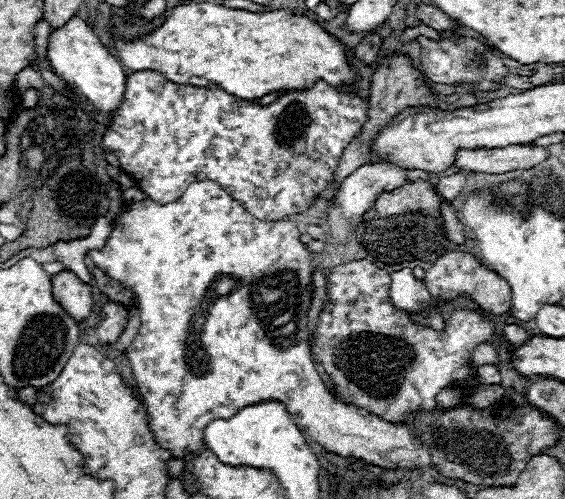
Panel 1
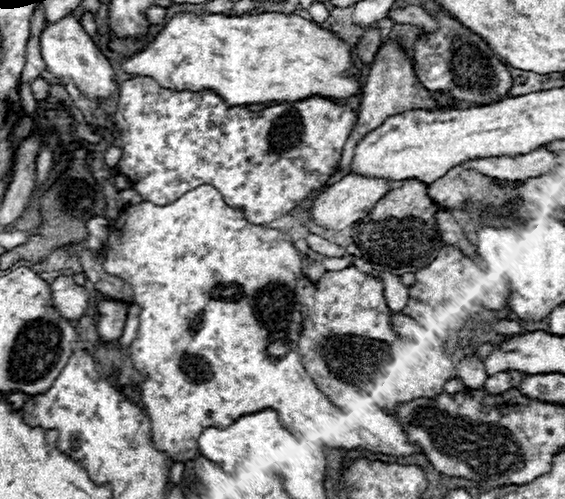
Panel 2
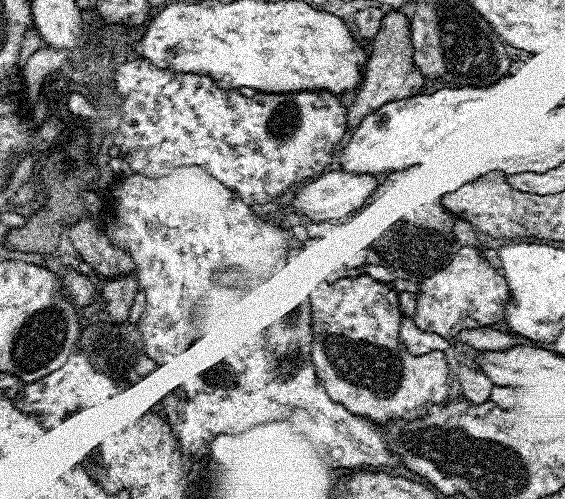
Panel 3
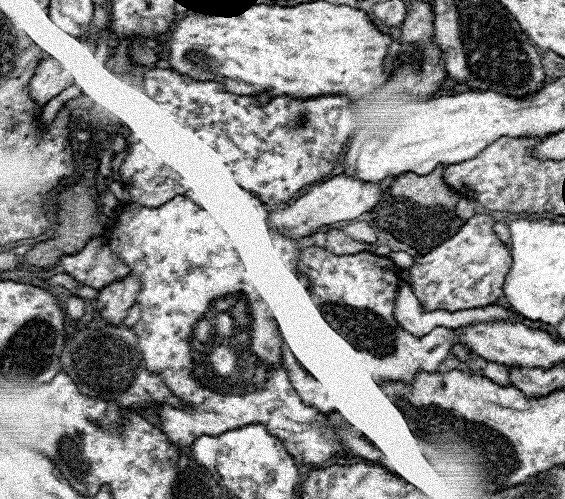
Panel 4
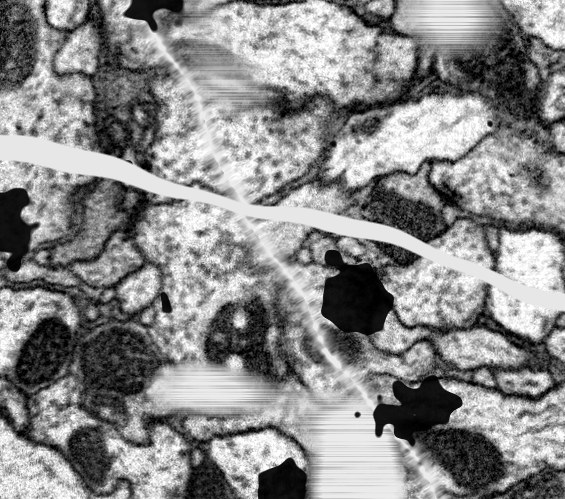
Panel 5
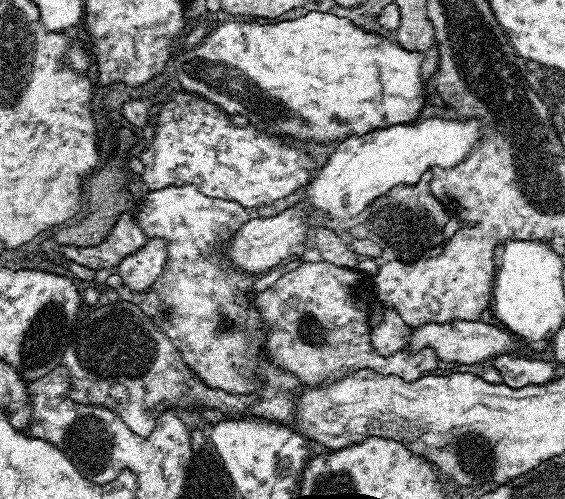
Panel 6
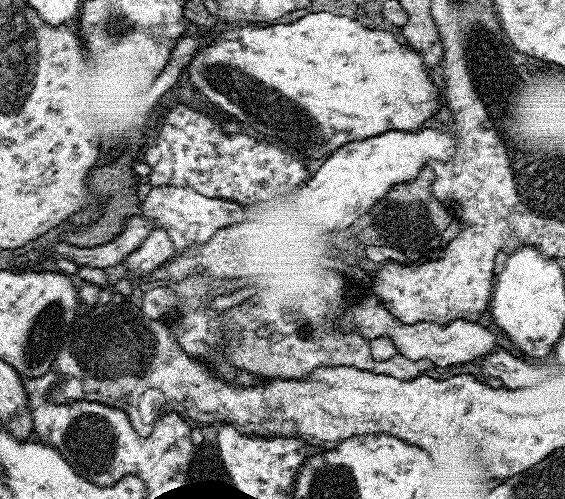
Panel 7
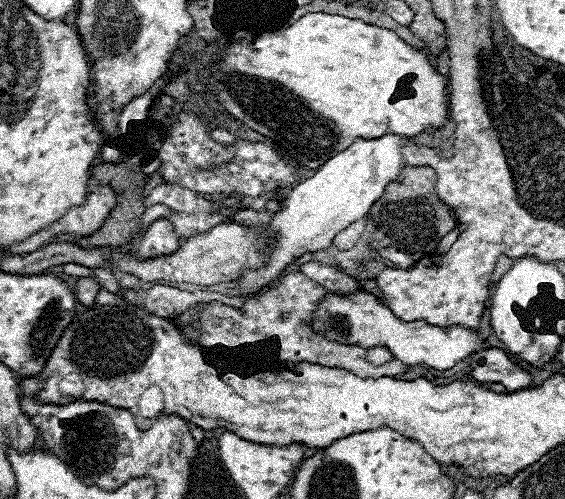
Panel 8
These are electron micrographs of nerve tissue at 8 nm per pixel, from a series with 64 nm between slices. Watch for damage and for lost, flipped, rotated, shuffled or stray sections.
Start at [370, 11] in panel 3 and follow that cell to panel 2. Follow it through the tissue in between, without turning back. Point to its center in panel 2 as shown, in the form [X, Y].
[368, 47]

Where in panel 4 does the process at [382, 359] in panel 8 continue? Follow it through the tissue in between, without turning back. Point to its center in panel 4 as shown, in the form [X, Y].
[408, 311]

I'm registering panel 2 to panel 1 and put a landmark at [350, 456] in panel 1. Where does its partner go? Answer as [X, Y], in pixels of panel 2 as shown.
[355, 450]

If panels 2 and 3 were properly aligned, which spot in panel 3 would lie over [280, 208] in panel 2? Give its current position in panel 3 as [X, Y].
[278, 193]

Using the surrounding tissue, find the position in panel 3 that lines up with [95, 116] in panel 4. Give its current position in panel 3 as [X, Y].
[95, 90]

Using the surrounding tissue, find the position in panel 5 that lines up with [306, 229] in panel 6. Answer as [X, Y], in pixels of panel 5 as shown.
[301, 231]

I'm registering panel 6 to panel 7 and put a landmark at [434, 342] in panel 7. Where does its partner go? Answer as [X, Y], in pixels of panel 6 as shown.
[434, 342]

